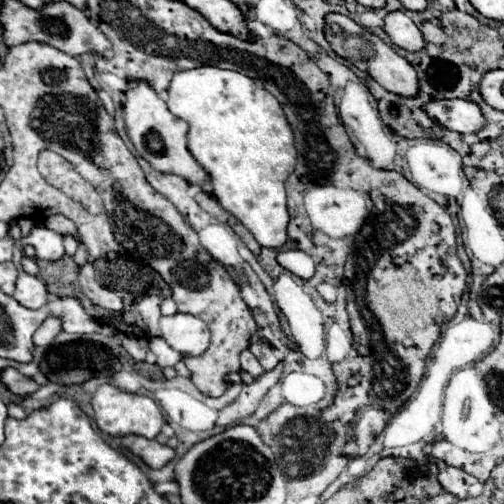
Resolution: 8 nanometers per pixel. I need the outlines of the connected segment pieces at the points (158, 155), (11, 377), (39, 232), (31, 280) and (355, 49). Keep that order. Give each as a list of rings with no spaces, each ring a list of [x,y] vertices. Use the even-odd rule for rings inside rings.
[[[145,80],[131,82],[131,88],[125,92],[125,104],[123,104],[123,120],[129,140],[133,142],[135,150],[159,172],[177,174],[193,184],[203,186],[209,176],[207,172],[197,164],[197,160],[187,150],[187,122],[173,116],[167,110],[167,104],[159,98],[159,94],[149,86]]]
[[[5,368],[5,370],[1,372],[1,382],[3,382],[13,394],[19,394],[19,396],[27,396],[27,394],[31,394],[31,392],[35,392],[35,390],[39,388],[31,378],[23,376],[23,374],[17,372],[15,368]]]
[[[33,226],[33,230],[21,238],[21,244],[31,244],[41,260],[59,260],[65,254],[63,238],[45,226]]]
[[[21,264],[17,268],[19,268],[19,278],[17,278],[17,288],[13,298],[27,308],[41,308],[47,302],[47,288],[43,280],[21,270]]]
[[[329,14],[327,16],[327,28],[325,28],[325,38],[331,44],[331,48],[345,60],[349,60],[351,64],[355,64],[359,70],[367,72],[371,78],[375,78],[385,90],[403,96],[403,98],[415,98],[419,94],[419,78],[415,68],[401,58],[391,46],[387,46],[385,42],[381,42],[379,36],[371,34],[369,30],[365,30],[363,26],[355,24],[349,16],[341,16],[341,14]]]

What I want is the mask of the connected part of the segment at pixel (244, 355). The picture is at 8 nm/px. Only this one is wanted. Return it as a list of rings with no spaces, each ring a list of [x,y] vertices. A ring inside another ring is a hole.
[[[243,350],[243,352],[241,352],[241,368],[247,370],[253,378],[257,378],[257,376],[261,376],[261,374],[265,372],[263,366],[259,364],[259,360],[257,360],[249,350]]]

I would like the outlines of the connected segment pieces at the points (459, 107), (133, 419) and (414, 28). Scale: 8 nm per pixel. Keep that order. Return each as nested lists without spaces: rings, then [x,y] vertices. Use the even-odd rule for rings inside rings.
[[[435,100],[425,110],[437,124],[461,134],[479,132],[487,122],[481,108],[471,100]]]
[[[101,384],[93,398],[91,398],[91,406],[95,410],[95,422],[99,426],[101,432],[111,434],[111,436],[127,436],[127,434],[139,434],[145,438],[155,438],[161,432],[161,426],[165,424],[163,412],[157,406],[157,402],[149,396],[143,394],[131,394],[131,392],[123,392],[111,384]]]
[[[389,12],[385,16],[383,30],[389,34],[391,42],[403,50],[419,52],[421,48],[425,48],[425,40],[419,26],[403,12]]]

